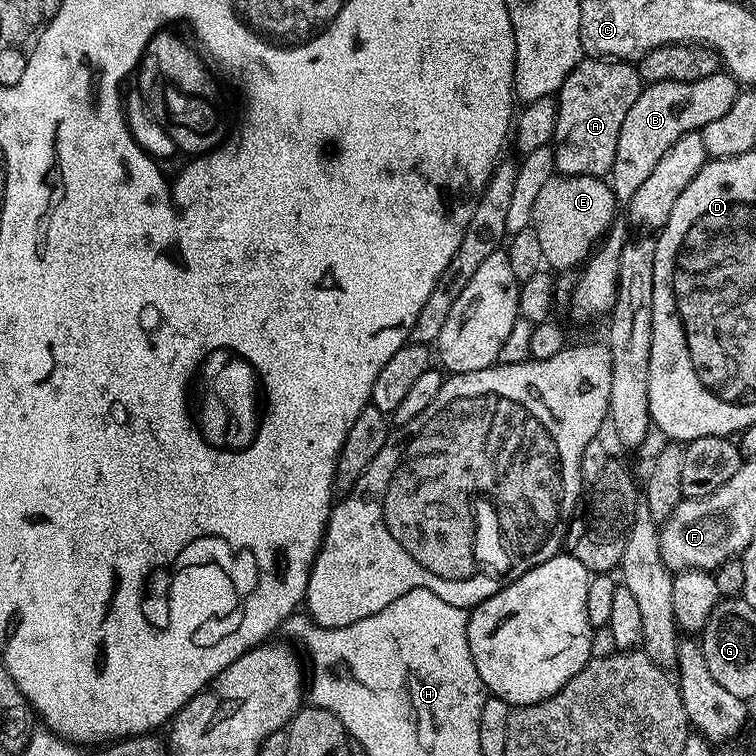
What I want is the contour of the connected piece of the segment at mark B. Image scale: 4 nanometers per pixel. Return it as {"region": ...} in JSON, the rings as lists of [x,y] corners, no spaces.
{"region":[[[724,70],[696,82],[654,83],[641,89],[619,131],[618,148],[608,176],[617,203],[628,203],[638,186],[650,176],[650,171],[678,138],[700,131],[715,119],[722,118],[739,93],[739,83]]]}

